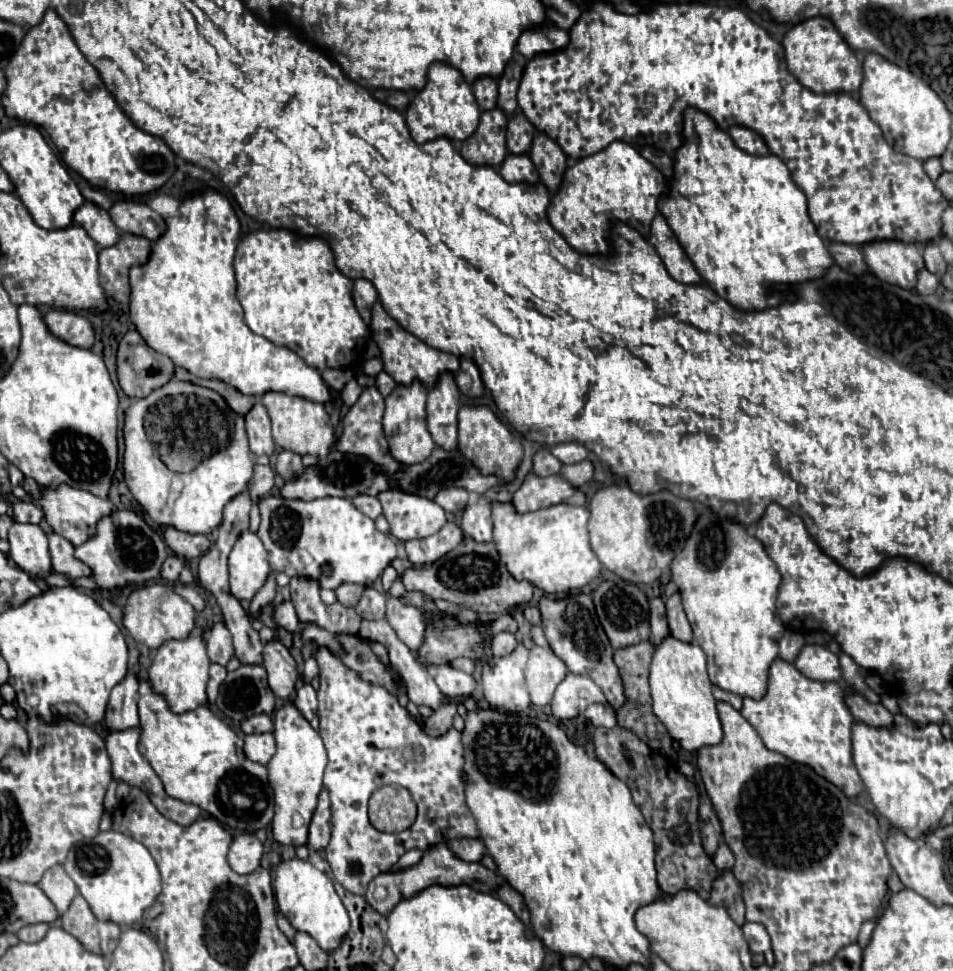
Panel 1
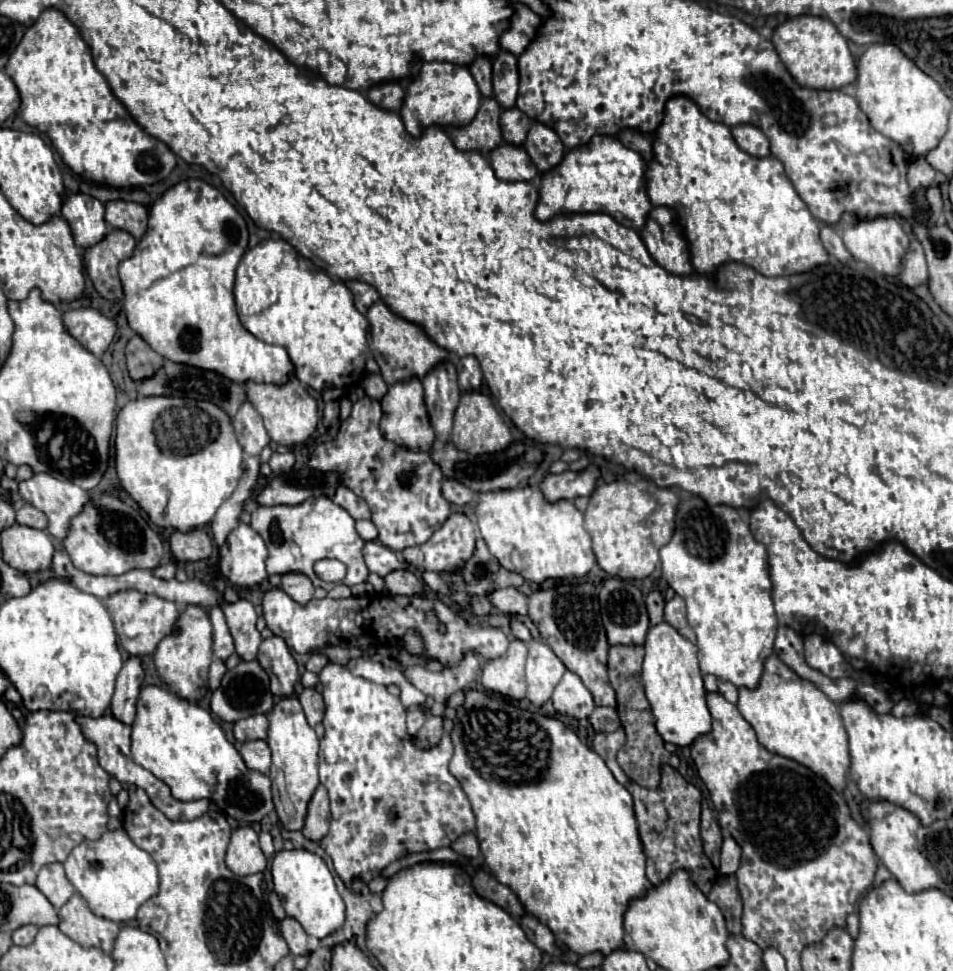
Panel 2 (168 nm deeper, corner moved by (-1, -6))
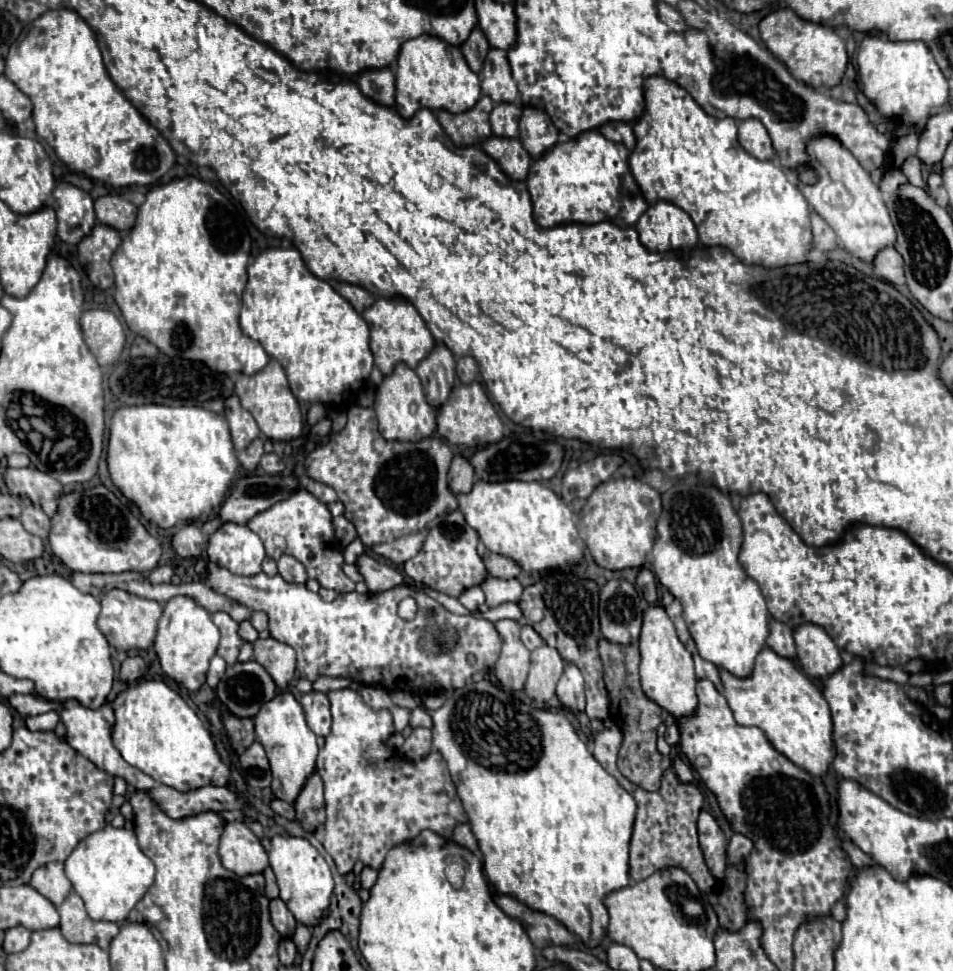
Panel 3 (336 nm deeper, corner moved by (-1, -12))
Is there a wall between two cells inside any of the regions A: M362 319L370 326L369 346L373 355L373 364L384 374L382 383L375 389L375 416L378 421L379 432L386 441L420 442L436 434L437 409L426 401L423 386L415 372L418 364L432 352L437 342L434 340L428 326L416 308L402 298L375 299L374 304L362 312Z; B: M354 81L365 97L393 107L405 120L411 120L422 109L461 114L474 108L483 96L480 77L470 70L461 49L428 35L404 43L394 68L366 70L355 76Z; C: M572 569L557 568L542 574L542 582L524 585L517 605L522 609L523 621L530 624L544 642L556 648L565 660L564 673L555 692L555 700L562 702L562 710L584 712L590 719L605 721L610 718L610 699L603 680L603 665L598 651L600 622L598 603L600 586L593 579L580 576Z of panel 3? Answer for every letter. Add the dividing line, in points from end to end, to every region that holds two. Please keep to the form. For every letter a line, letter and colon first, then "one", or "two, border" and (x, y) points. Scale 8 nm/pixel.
A: two, border (414, 369), (401, 362), (385, 376)
B: two, border (394, 68), (395, 91), (393, 107)
C: two, border (565, 663), (573, 664), (583, 678), (585, 710)

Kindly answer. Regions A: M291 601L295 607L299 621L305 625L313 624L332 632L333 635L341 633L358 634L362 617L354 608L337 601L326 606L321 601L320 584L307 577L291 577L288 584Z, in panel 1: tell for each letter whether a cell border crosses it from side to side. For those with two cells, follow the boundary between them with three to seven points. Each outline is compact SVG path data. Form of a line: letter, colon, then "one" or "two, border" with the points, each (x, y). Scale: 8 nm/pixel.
A: one

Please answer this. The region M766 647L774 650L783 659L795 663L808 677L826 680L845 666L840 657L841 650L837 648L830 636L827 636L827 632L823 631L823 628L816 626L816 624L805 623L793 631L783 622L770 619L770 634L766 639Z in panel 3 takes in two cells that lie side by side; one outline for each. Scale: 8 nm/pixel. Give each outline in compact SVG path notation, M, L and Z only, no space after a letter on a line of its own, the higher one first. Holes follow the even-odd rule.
M770 619L770 634L766 639L766 647L774 650L783 659L788 659L791 663L795 663L797 667L801 667L793 630L783 622Z
M805 623L793 631L793 634L800 669L808 677L826 680L845 666L840 657L841 650L823 628Z

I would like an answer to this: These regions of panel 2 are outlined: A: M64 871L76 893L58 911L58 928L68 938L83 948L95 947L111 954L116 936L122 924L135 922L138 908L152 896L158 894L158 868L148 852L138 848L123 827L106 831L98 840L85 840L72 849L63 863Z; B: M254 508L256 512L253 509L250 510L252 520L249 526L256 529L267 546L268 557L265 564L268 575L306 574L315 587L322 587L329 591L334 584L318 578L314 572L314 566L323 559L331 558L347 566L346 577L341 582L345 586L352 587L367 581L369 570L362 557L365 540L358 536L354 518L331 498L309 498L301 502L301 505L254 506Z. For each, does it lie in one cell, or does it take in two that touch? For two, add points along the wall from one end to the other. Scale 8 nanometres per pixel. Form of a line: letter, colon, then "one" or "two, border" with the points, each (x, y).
A: two, border (76, 892), (85, 899), (85, 902), (94, 913), (121, 924)
B: one

